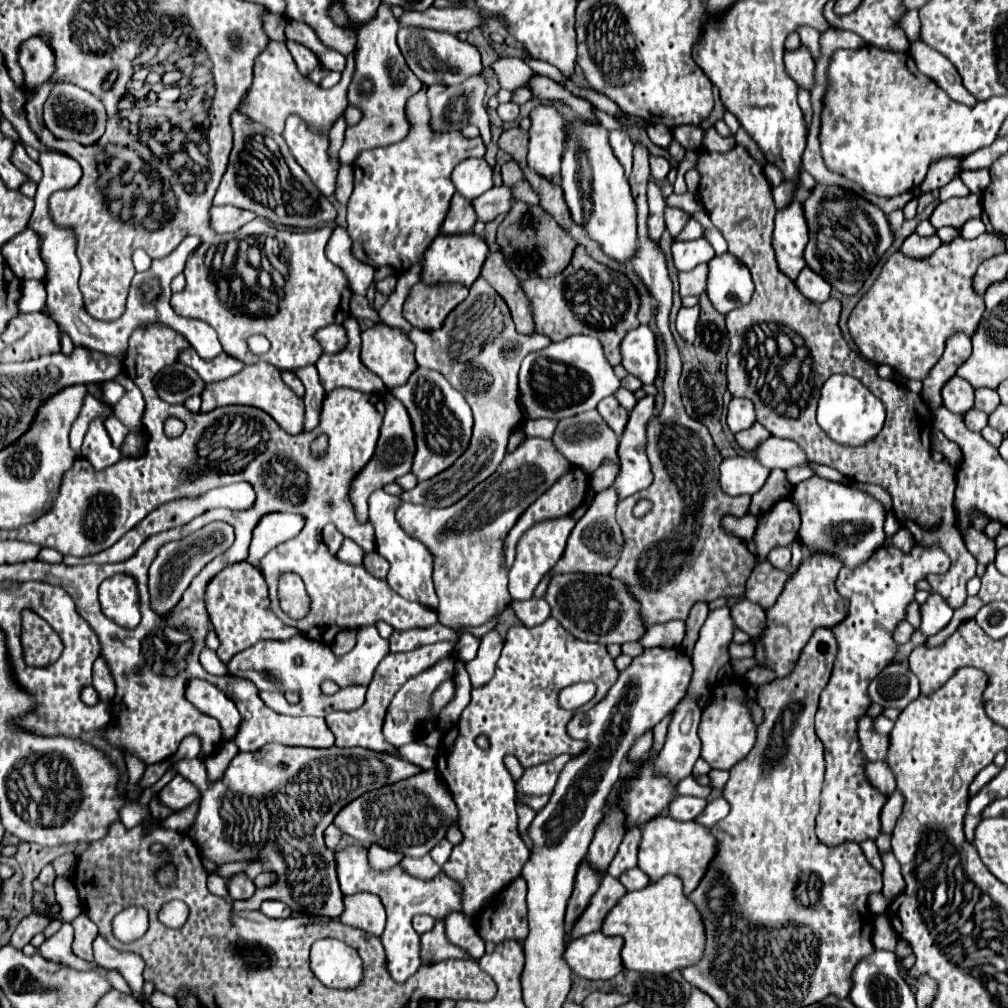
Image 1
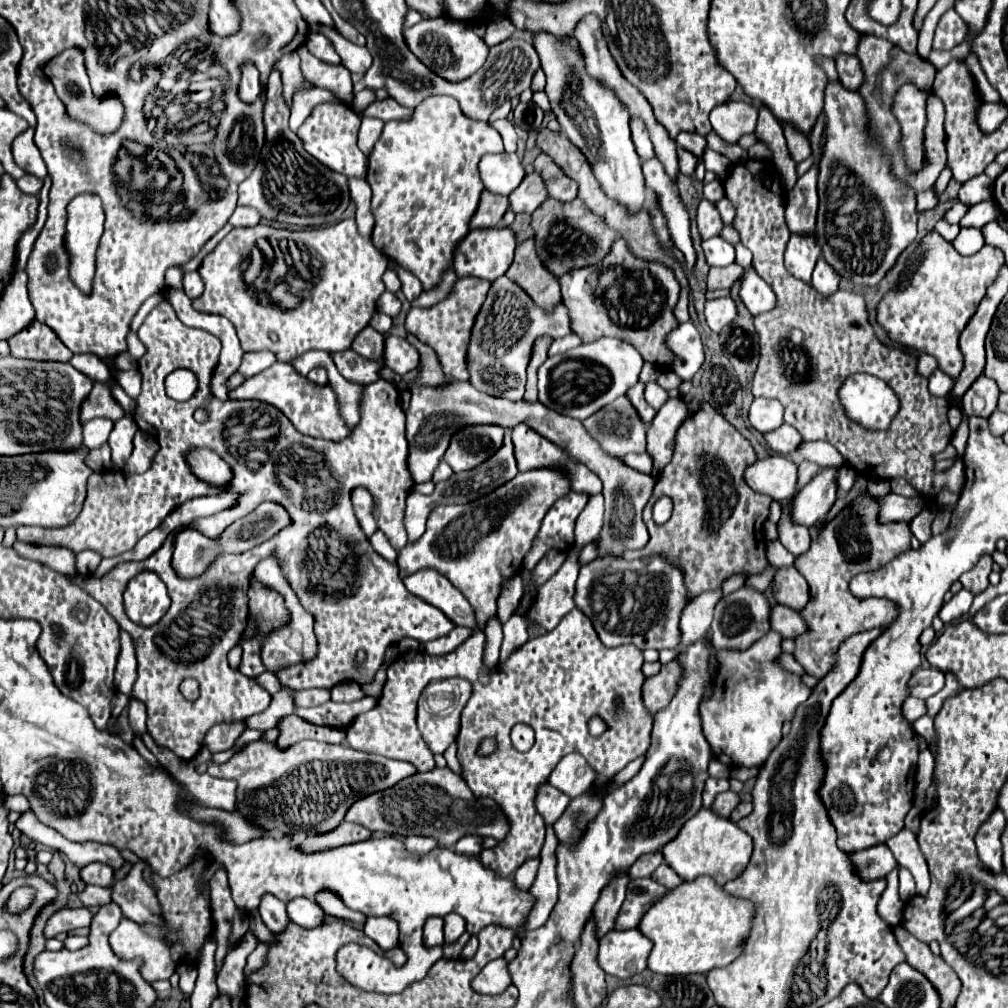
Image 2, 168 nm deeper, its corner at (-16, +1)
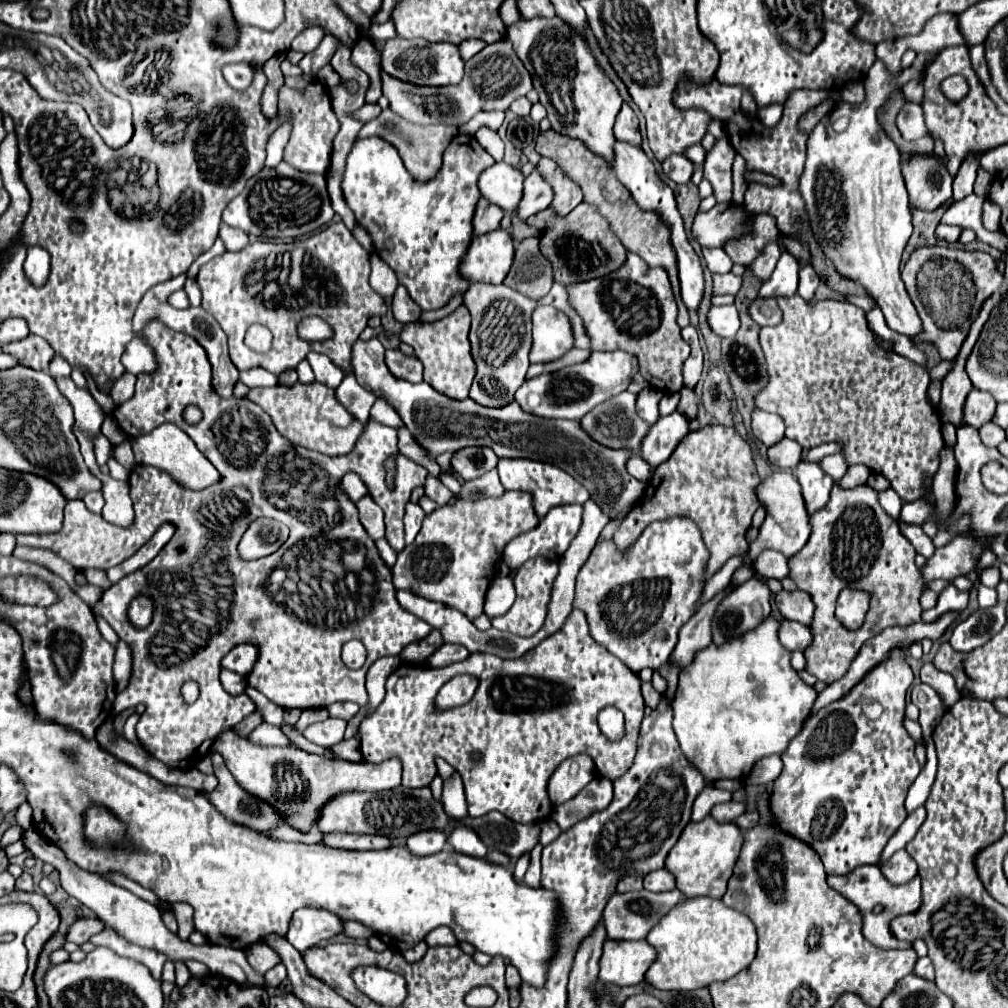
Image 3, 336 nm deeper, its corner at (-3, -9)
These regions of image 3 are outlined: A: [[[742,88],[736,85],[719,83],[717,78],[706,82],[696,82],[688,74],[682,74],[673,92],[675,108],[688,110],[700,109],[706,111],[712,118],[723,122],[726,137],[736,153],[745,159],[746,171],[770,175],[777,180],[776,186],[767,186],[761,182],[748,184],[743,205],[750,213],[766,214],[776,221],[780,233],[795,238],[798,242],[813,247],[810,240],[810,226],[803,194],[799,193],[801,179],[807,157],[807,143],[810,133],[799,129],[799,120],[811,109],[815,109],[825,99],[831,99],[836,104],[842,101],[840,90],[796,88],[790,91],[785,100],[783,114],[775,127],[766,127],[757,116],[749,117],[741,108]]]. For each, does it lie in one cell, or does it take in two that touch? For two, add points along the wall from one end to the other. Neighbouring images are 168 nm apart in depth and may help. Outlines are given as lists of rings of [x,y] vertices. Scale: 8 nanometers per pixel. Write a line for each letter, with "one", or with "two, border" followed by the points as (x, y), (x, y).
A: one

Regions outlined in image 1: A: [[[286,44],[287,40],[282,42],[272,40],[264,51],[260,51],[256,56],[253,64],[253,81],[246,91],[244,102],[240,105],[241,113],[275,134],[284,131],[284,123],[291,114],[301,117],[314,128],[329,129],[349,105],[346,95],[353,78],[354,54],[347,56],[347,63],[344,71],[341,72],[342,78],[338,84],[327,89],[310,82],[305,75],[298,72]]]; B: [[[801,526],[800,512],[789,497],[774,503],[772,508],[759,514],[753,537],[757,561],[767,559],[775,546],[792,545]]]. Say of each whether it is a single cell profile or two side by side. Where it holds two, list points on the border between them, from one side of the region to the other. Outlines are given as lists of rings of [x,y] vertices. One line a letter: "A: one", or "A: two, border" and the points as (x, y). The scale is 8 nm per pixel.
A: one
B: one

